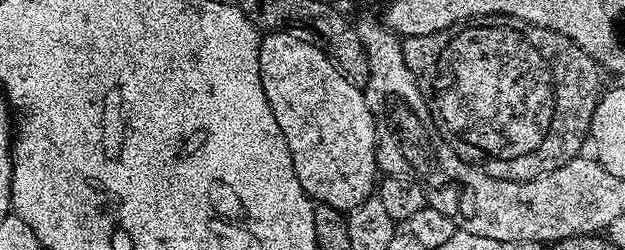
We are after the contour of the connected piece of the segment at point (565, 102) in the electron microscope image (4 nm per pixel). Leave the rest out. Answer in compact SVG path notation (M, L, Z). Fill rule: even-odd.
M486 17L483 21L469 23L455 29L447 29L441 33L435 33L435 35L405 37L402 44L406 67L410 67L414 79L426 99L432 121L436 124L437 133L441 133L444 139L449 141L453 149L463 147L464 160L476 166L477 169L498 179L529 181L535 177L542 176L543 173L558 171L558 167L562 167L562 163L570 163L572 157L581 156L583 149L580 148L586 145L589 140L592 116L602 92L602 86L600 86L602 73L594 58L586 55L586 51L582 47L578 47L573 41L566 39L566 35L558 35L558 31L550 31L546 27L538 27L534 23L526 23L522 19Z

